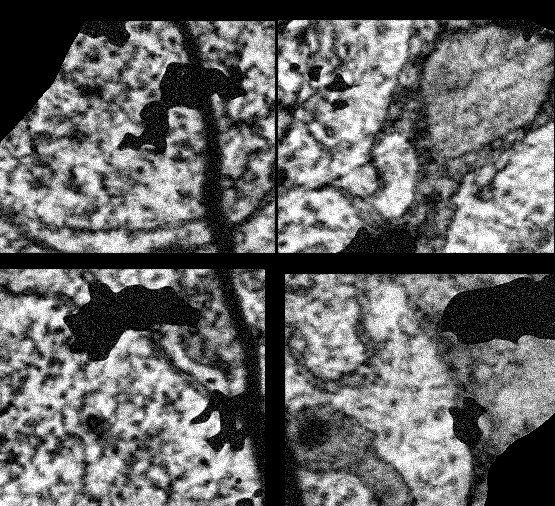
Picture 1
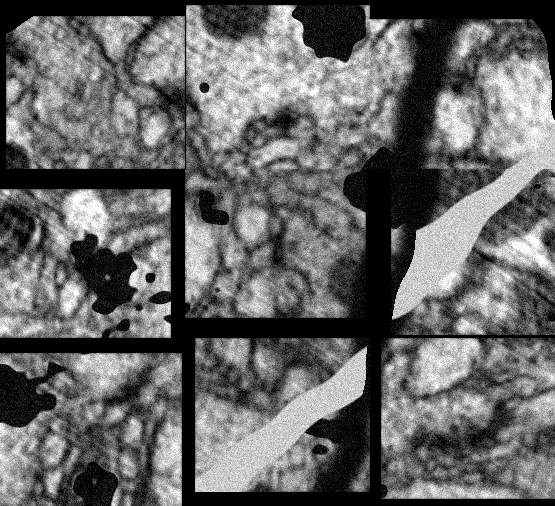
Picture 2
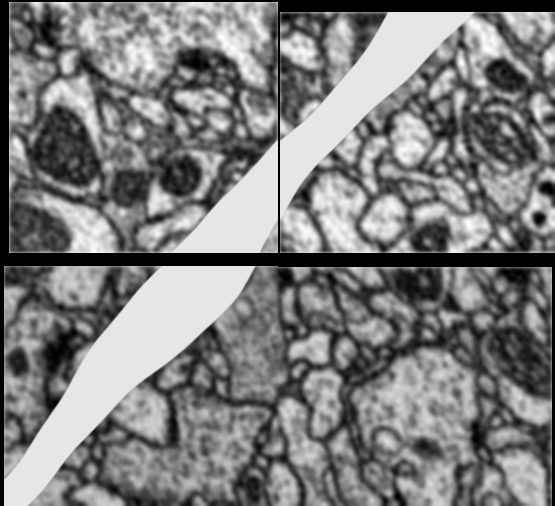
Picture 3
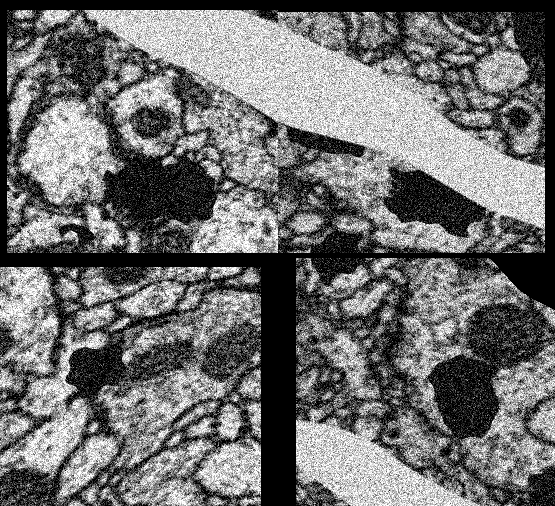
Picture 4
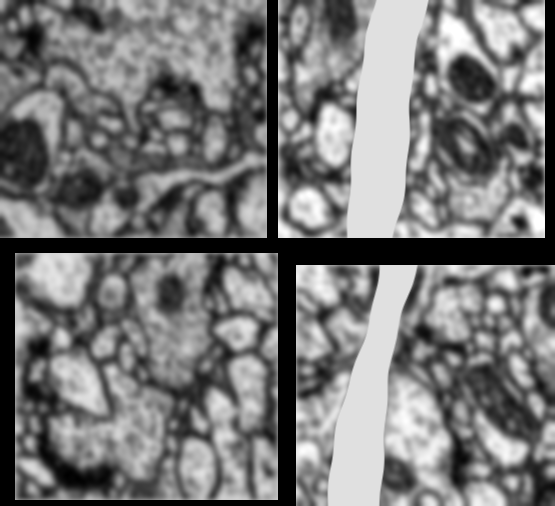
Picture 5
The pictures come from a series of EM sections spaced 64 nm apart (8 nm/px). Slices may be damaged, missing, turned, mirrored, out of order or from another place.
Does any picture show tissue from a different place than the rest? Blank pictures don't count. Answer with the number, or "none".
1

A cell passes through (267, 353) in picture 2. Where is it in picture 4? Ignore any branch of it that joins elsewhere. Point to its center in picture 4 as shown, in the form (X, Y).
(98, 316)

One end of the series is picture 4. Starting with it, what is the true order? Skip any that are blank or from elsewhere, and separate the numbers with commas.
4, 2, 5, 3

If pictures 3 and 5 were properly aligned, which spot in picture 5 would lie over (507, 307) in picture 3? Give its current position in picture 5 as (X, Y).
(487, 344)

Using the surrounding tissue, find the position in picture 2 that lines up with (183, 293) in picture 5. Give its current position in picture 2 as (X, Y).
(335, 281)

